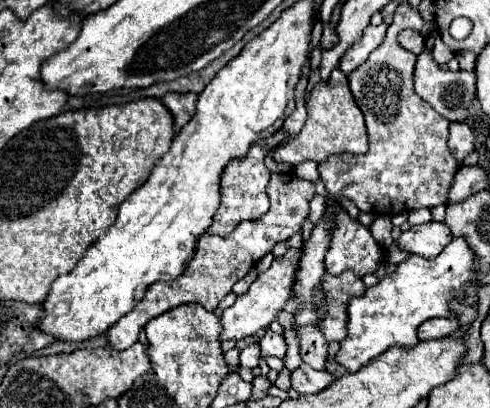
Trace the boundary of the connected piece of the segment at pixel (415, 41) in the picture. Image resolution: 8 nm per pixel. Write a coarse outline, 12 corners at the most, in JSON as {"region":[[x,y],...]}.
{"region":[[403,30],[399,44],[409,52],[425,50],[425,36]]}

